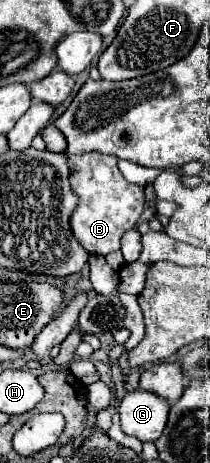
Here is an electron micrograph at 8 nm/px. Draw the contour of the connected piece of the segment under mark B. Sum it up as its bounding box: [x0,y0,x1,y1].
[68,151,144,255]

